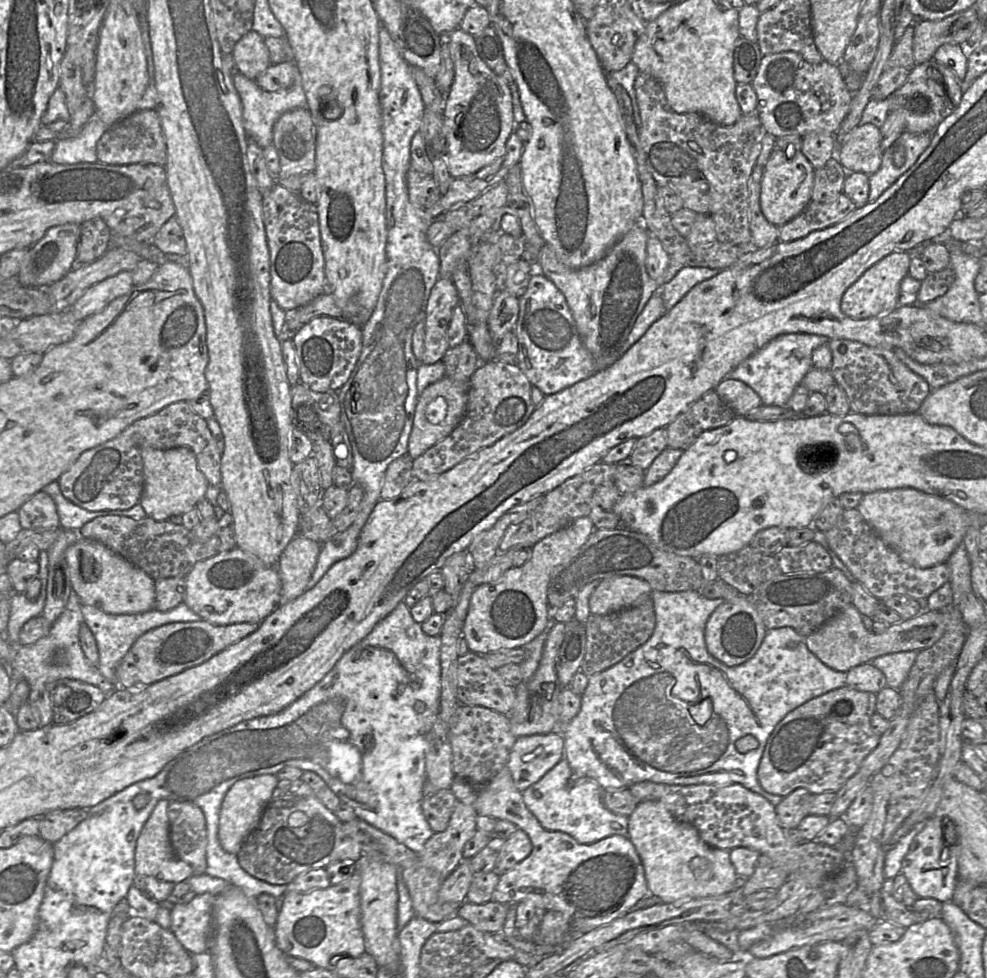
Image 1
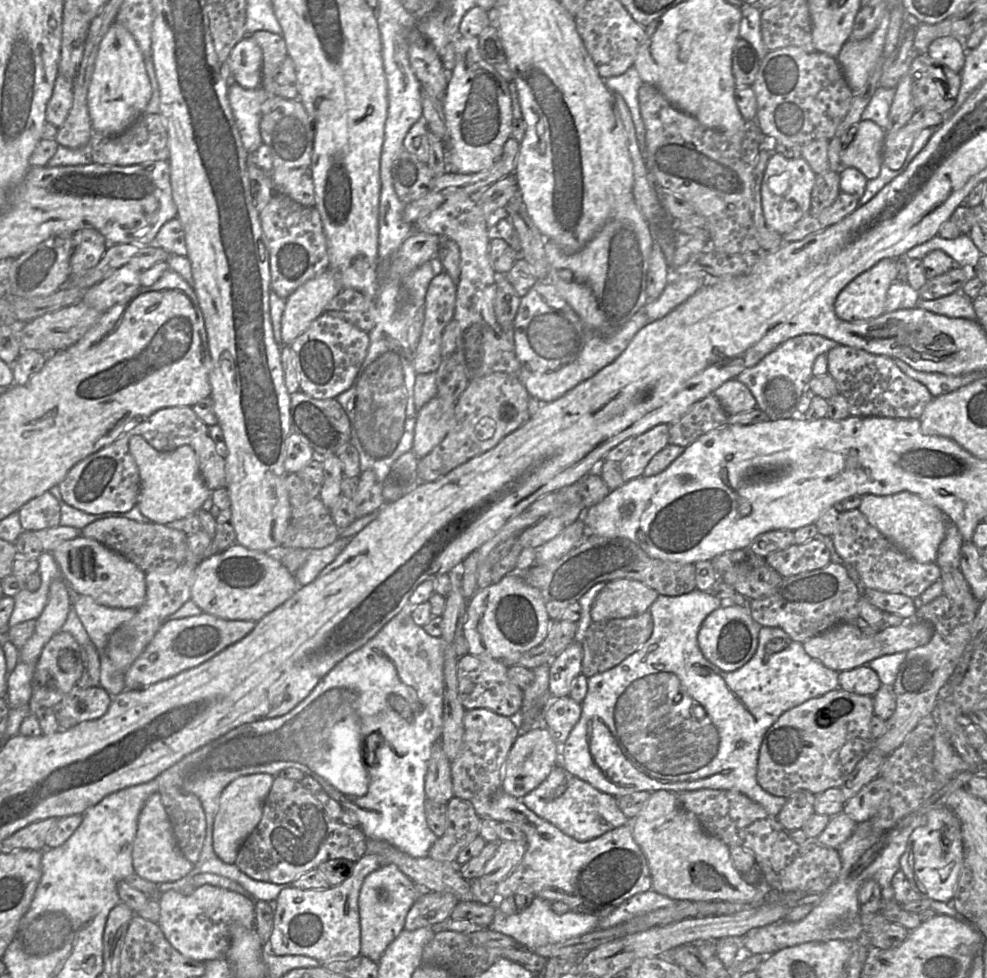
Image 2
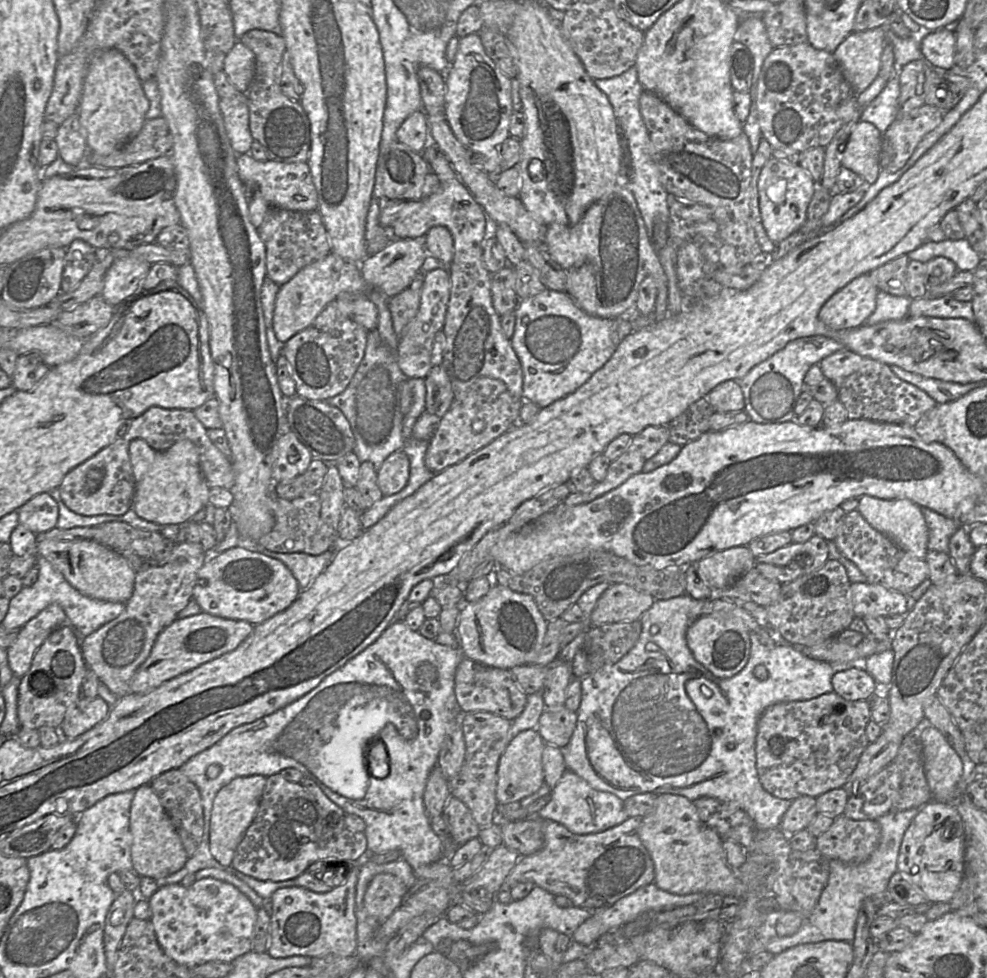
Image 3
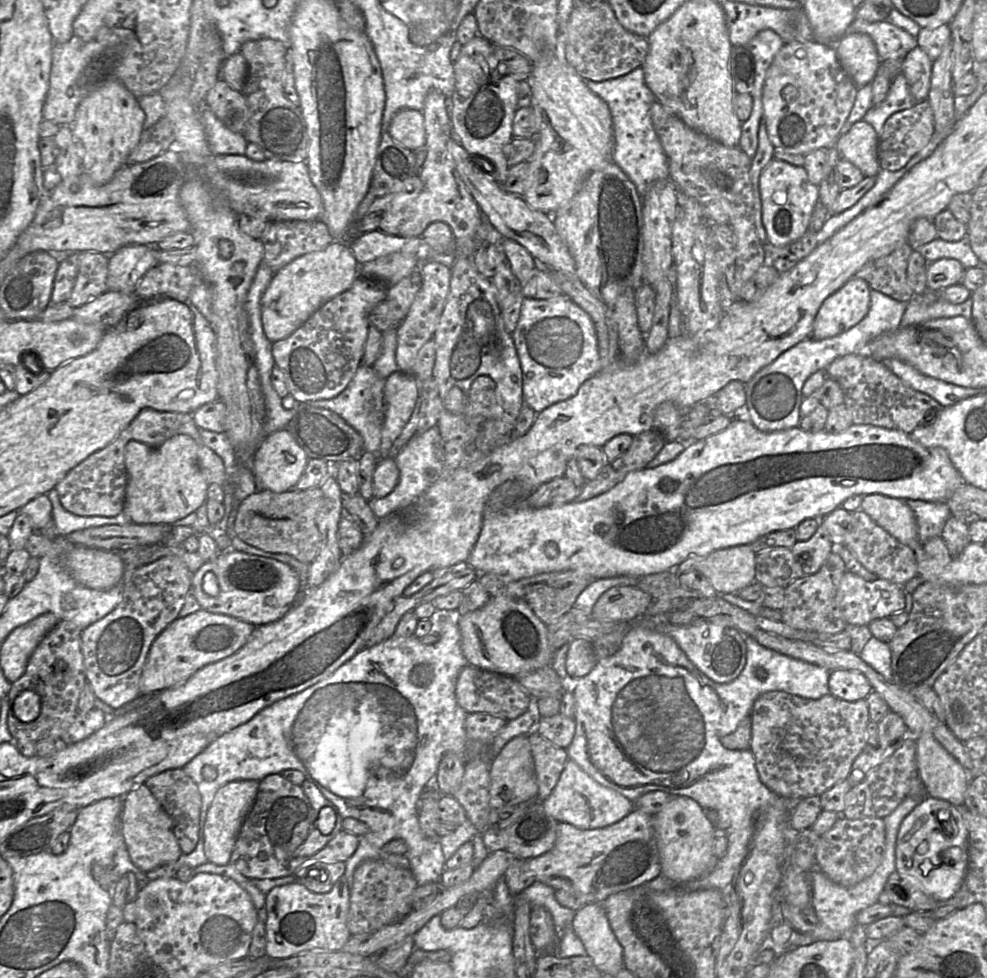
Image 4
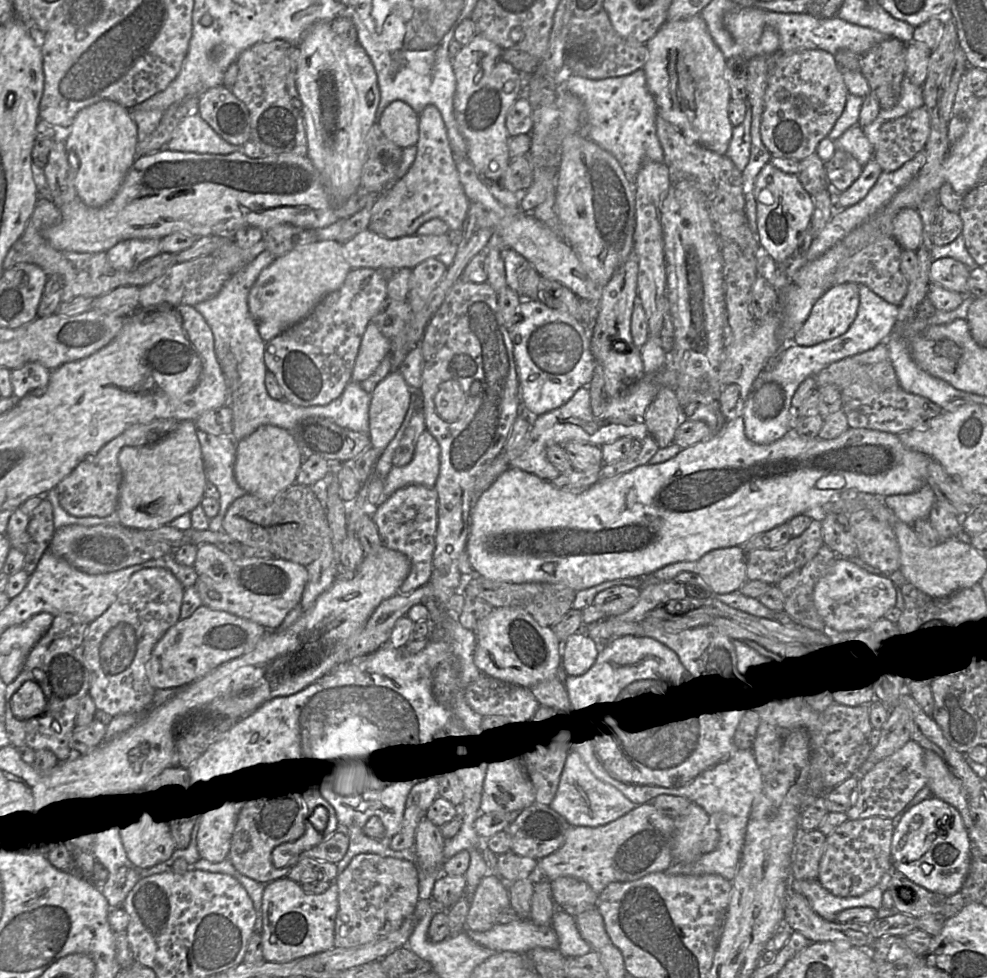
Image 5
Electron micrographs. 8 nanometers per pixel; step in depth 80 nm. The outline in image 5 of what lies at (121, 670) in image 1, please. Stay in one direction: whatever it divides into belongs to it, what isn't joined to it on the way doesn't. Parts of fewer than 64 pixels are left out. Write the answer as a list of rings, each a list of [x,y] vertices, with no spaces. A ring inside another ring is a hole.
[[[202,604],[189,617],[179,619],[156,642],[147,662],[148,681],[155,690],[188,686],[218,666],[250,651],[266,632],[267,629],[256,622]]]

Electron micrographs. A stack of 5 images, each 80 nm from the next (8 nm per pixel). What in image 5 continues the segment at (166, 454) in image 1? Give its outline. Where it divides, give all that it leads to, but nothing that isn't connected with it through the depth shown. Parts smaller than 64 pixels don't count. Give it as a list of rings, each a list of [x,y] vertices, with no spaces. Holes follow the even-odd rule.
[[[178,421],[175,429],[154,444],[124,447],[118,456],[122,470],[117,514],[123,526],[134,529],[157,529],[173,519],[190,513],[201,504],[207,483],[195,421]]]

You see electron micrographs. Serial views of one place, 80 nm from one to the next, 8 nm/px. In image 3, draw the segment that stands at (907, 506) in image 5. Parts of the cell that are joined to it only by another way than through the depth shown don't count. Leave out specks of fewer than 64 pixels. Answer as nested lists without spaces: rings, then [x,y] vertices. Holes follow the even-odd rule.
[[[921,507],[921,511],[928,527],[928,550],[949,553],[949,540],[959,522],[927,507]]]

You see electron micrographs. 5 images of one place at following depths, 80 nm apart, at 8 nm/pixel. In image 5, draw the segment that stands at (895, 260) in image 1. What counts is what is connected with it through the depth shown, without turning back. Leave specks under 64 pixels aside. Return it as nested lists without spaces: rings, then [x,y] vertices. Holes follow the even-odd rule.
[[[858,284],[833,285],[815,302],[791,343],[811,346],[844,334],[855,320],[858,307]]]

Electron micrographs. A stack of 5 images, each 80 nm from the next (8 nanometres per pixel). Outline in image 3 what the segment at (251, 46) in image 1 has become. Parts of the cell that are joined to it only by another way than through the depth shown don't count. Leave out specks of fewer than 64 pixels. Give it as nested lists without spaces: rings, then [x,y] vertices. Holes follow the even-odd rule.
[[[237,40],[224,59],[222,71],[238,91],[246,93],[255,75],[254,53]]]

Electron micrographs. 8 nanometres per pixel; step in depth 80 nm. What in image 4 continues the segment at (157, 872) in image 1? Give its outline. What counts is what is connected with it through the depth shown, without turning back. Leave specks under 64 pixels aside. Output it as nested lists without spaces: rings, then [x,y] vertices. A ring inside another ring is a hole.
[[[145,785],[135,787],[123,798],[121,834],[131,861],[144,873],[176,862],[182,855],[171,818]]]

